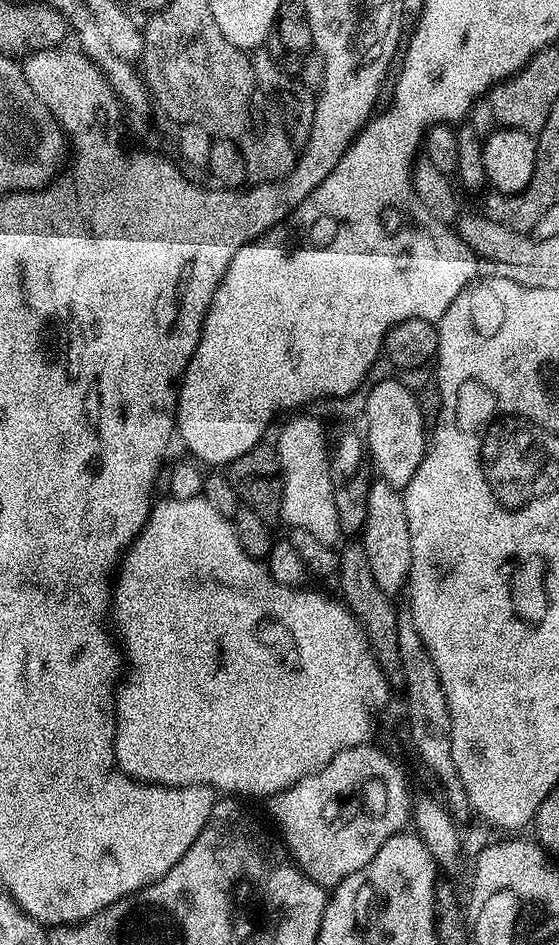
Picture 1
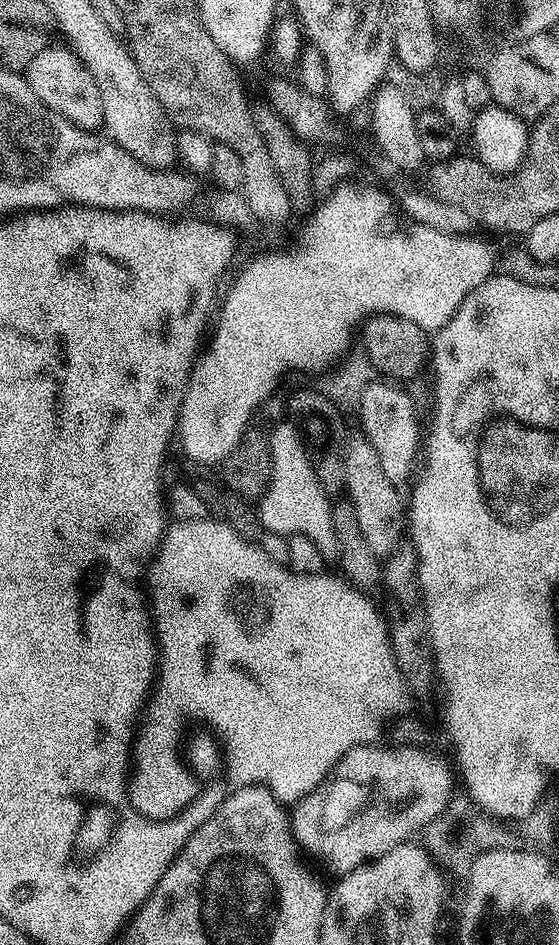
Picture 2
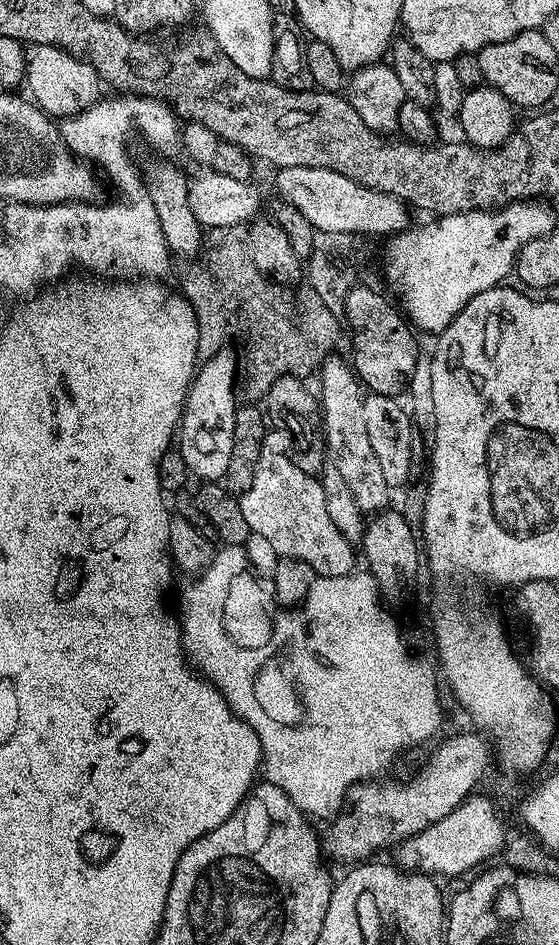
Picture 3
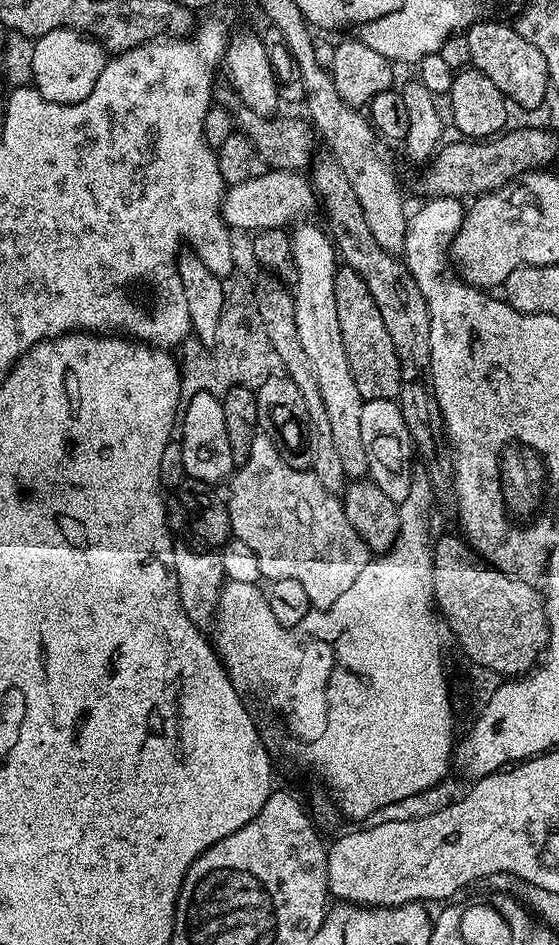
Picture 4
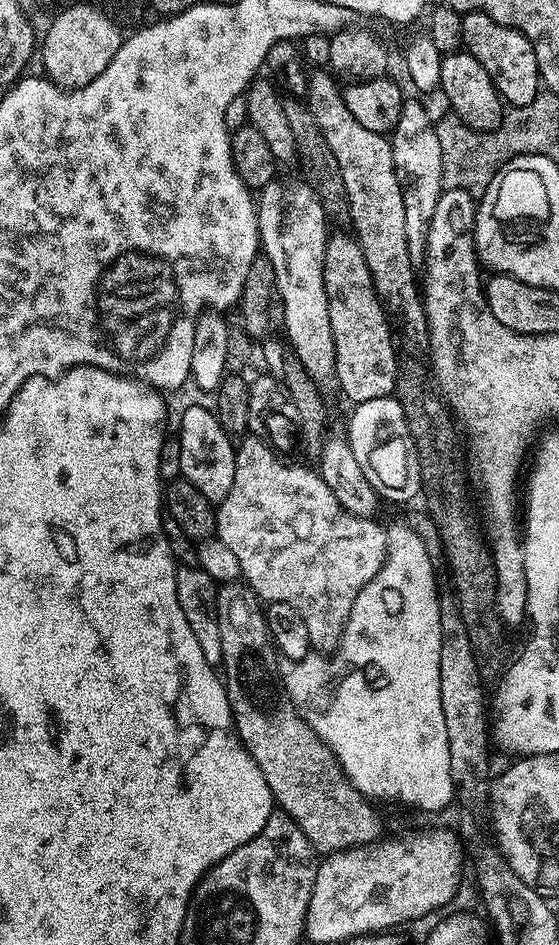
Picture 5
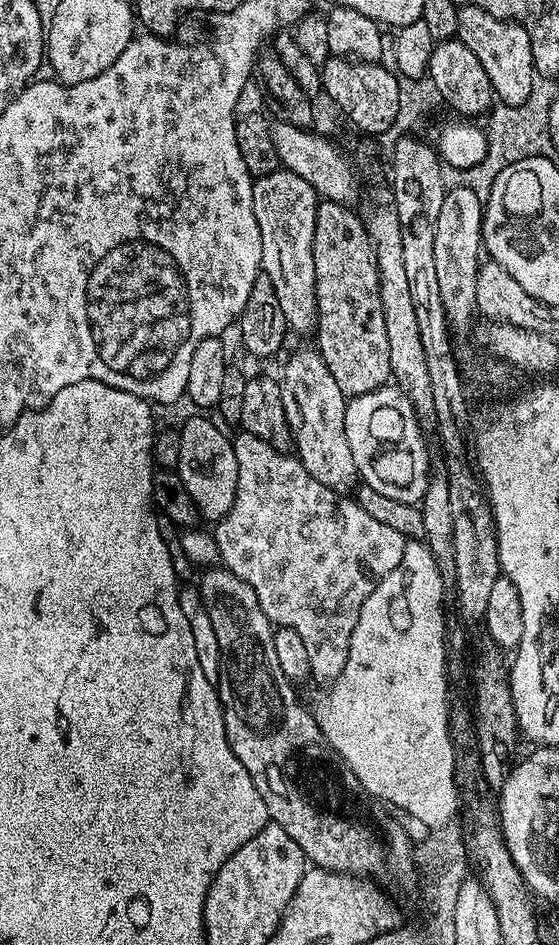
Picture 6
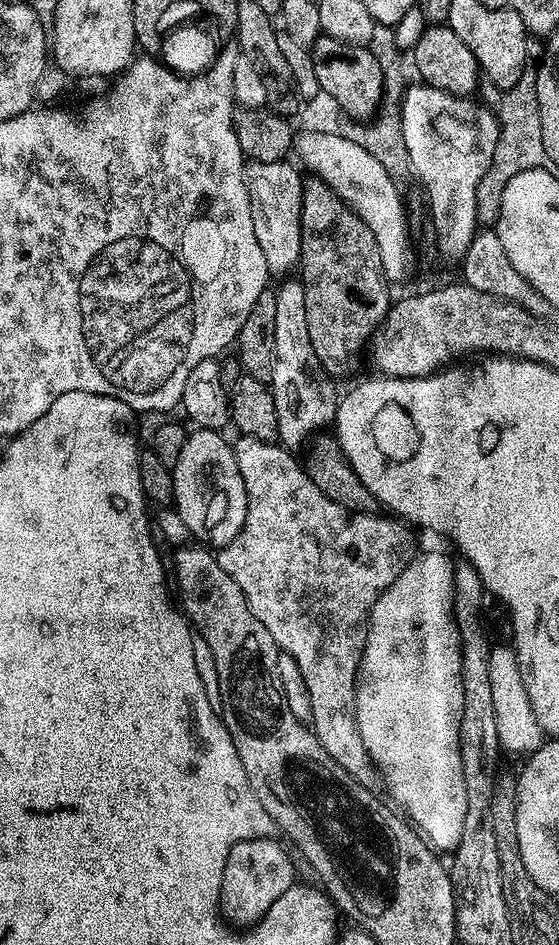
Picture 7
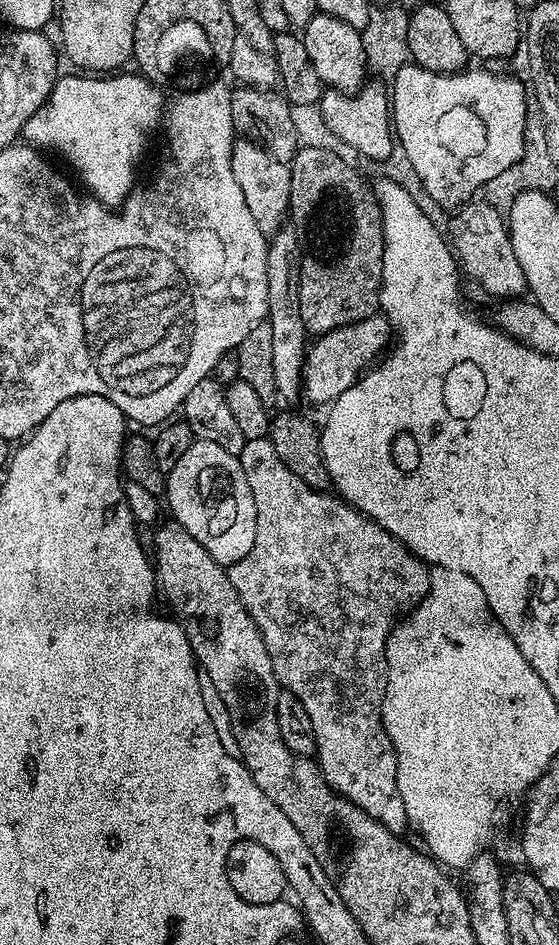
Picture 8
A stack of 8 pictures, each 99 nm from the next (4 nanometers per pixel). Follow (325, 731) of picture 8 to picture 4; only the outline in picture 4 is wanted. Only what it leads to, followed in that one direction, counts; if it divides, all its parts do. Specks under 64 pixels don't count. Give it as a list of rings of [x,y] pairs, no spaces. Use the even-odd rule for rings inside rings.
[[[257,434],[246,462],[235,469],[231,484],[232,493],[226,496],[226,503],[232,535],[249,546],[265,581],[294,578],[294,582],[302,582],[312,608],[316,610],[334,606],[334,602],[338,602],[338,598],[358,582],[358,574],[366,570],[370,553],[366,542],[362,542],[354,526],[350,526],[343,503],[328,492],[322,482],[318,482],[311,470],[290,467],[272,444],[271,435]]]

